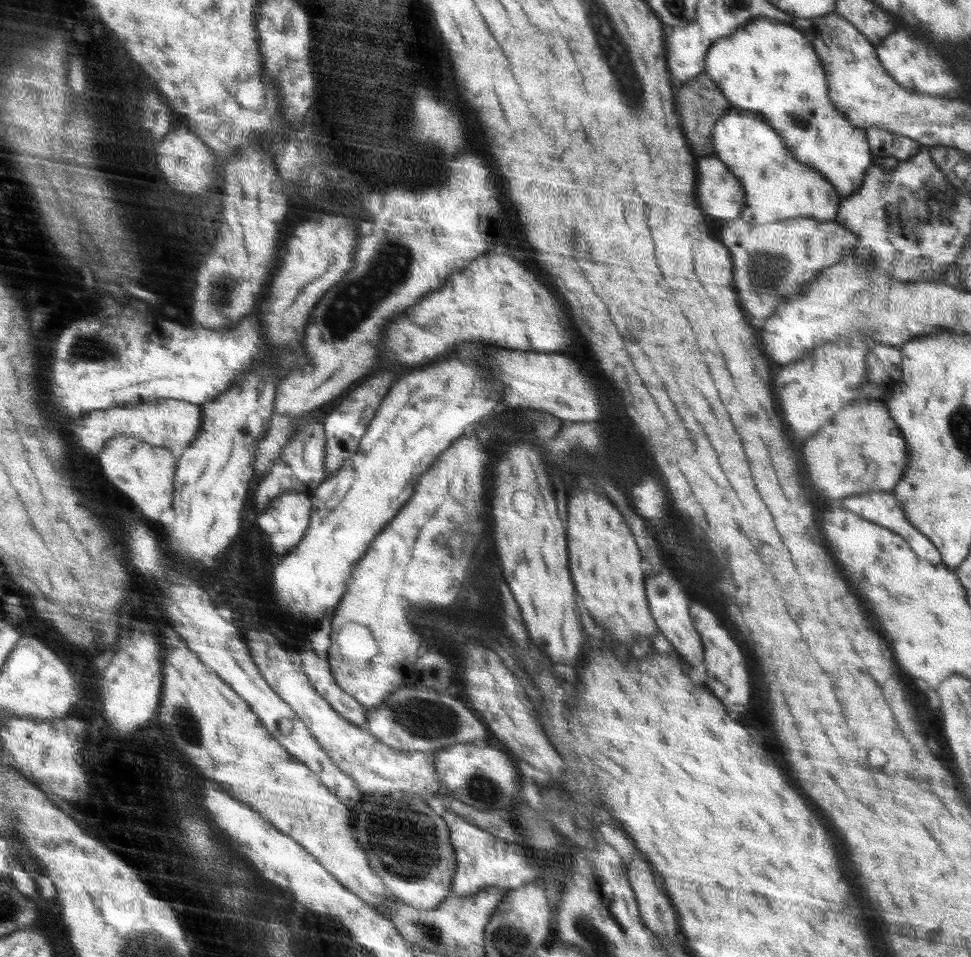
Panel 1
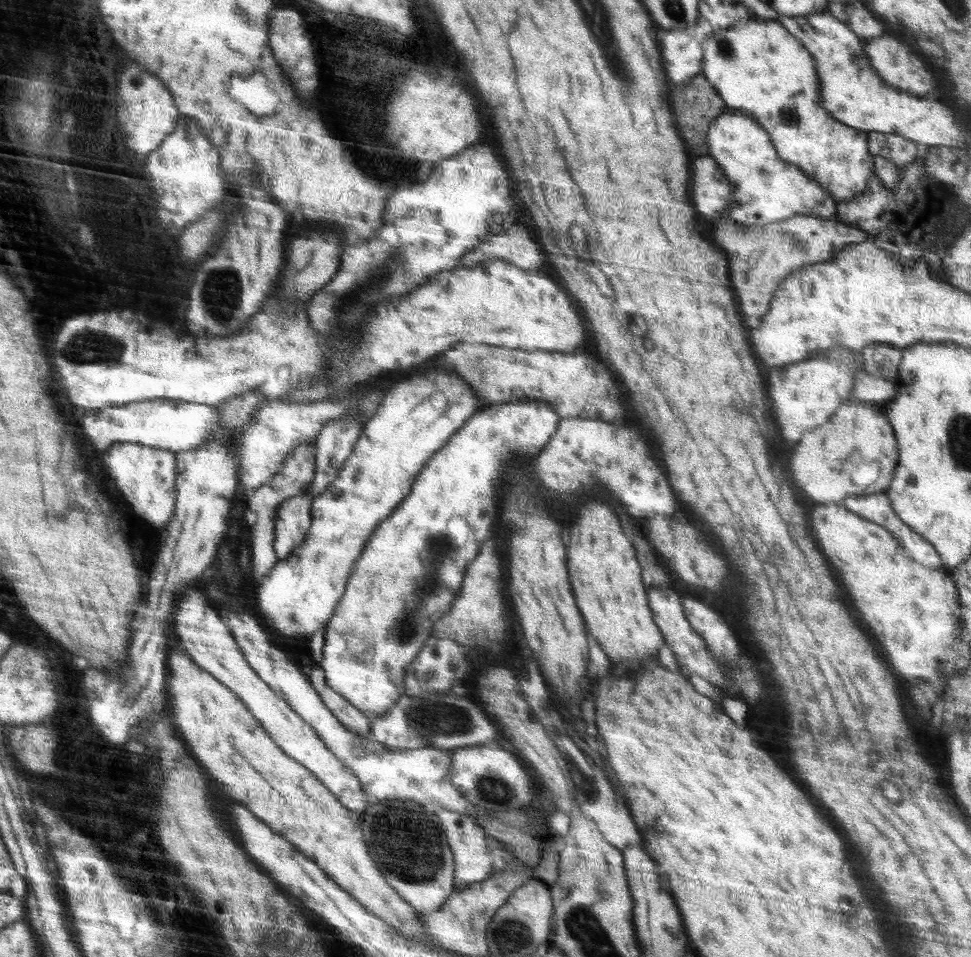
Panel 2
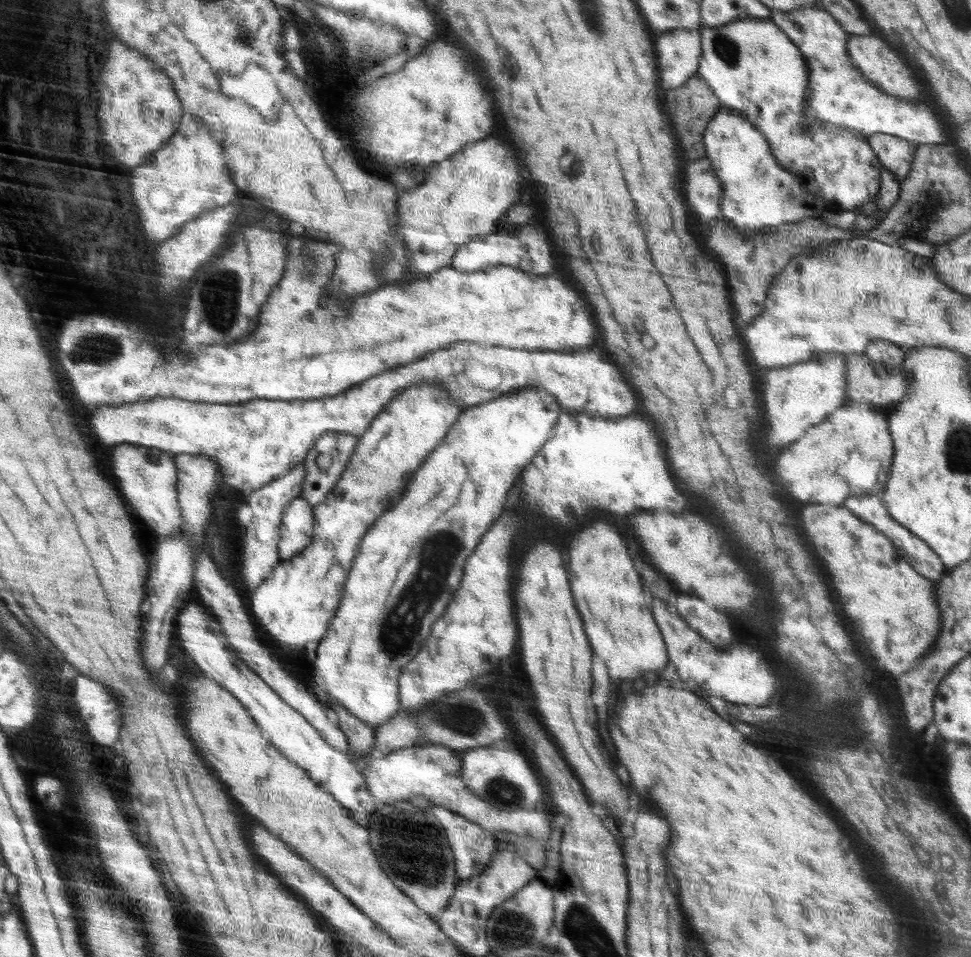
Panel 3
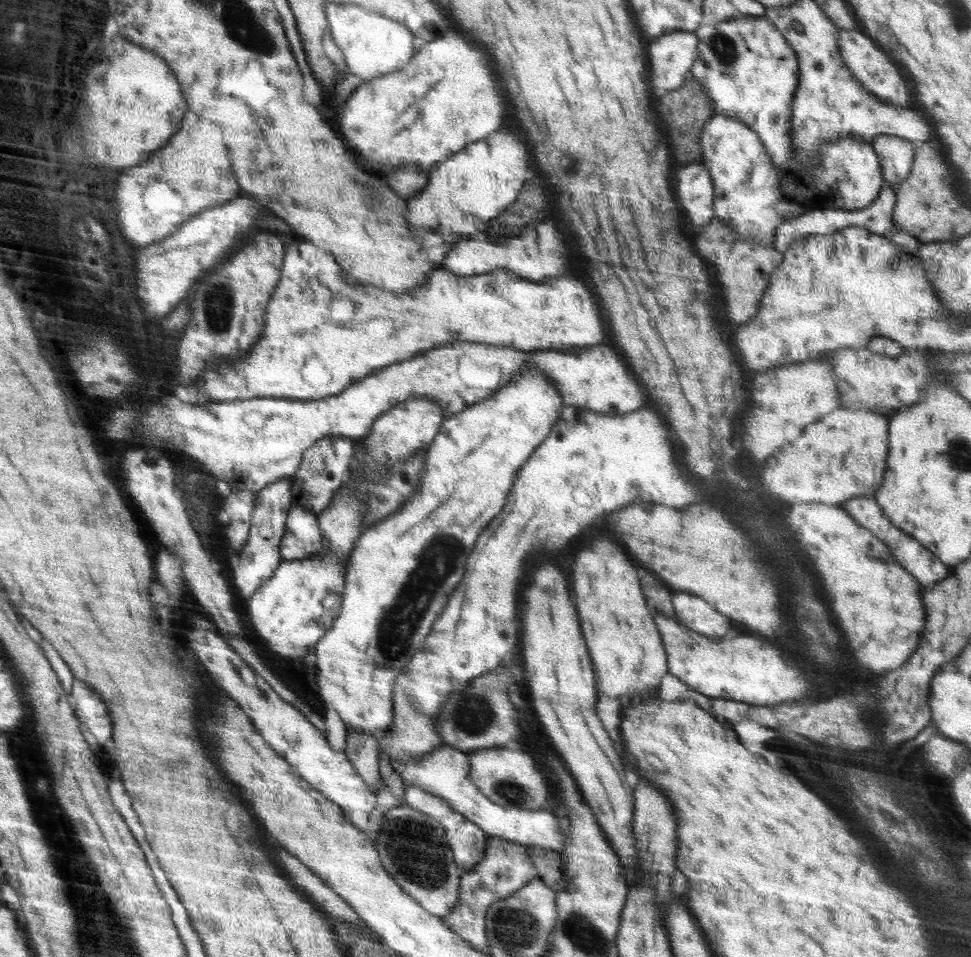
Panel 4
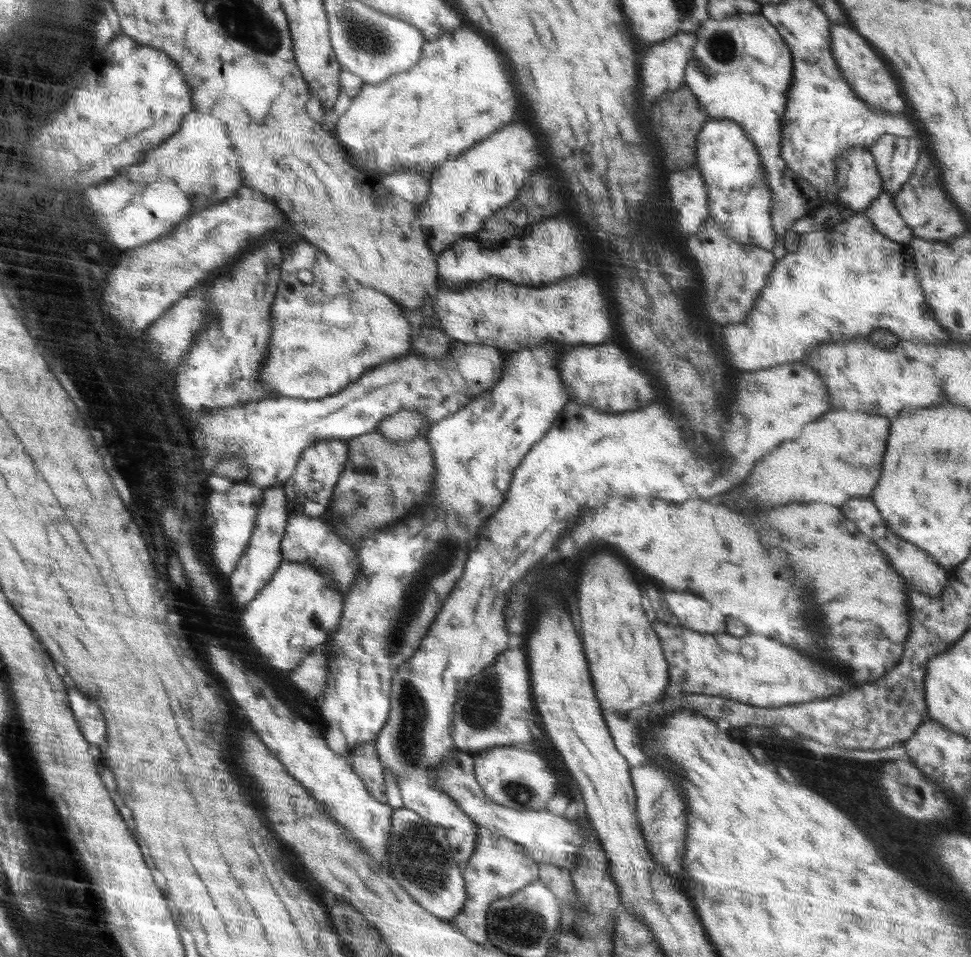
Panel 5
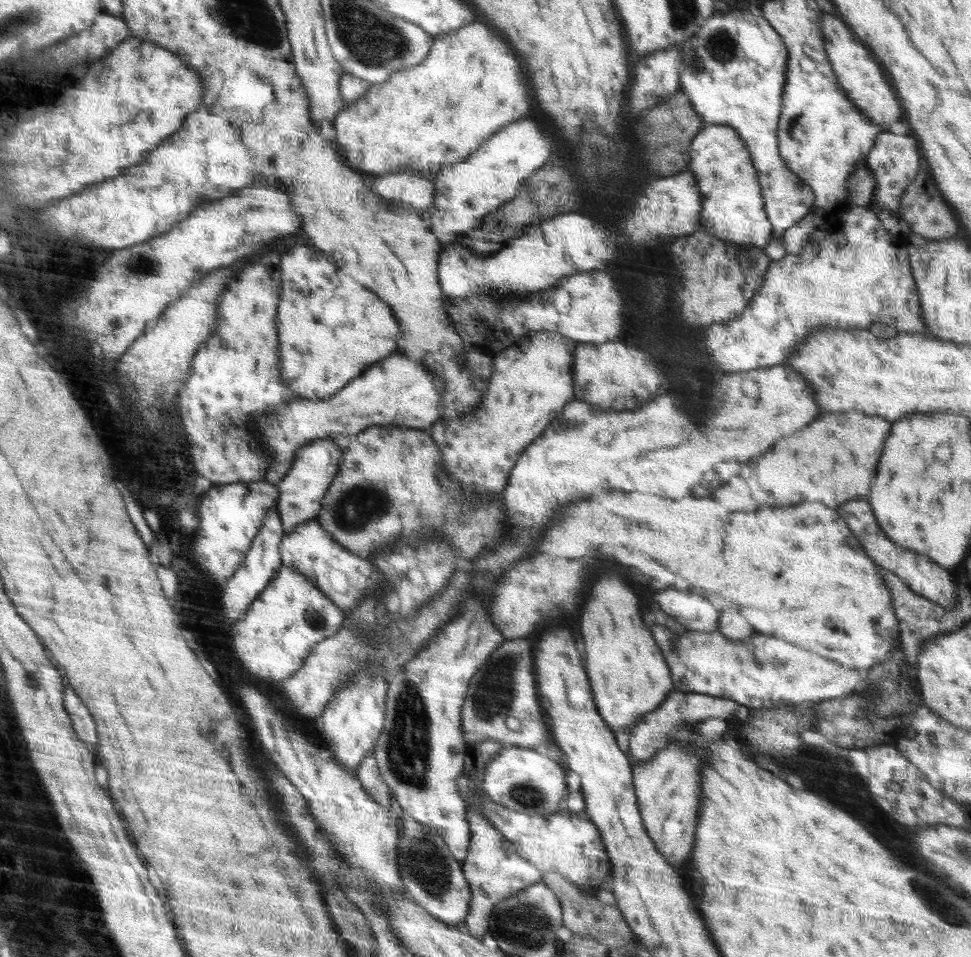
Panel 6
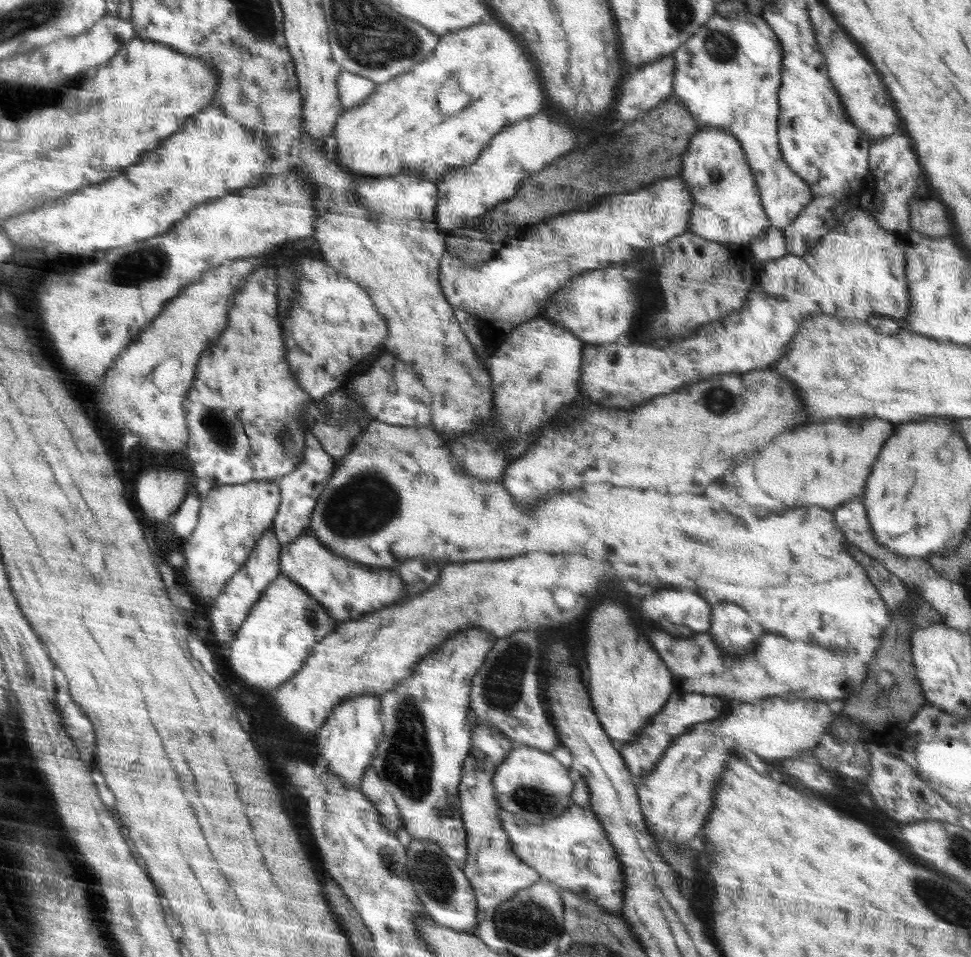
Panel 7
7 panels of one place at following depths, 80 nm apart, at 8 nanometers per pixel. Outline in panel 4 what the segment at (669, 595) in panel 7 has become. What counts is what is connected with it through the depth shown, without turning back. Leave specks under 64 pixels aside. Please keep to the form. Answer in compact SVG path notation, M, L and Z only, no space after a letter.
M692 593L674 594L672 608L674 608L677 620L697 633L714 638L722 638L726 634L733 633L730 617L718 612L703 598Z

